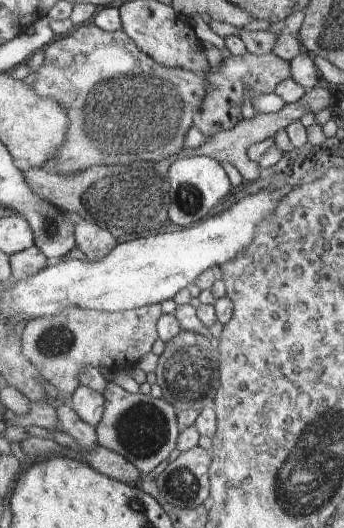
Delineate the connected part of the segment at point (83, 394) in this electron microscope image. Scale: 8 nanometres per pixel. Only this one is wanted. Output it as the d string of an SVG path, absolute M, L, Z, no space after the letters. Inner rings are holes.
M81 384L70 396L69 403L72 409L90 425L96 427L103 420L105 397L102 392Z

